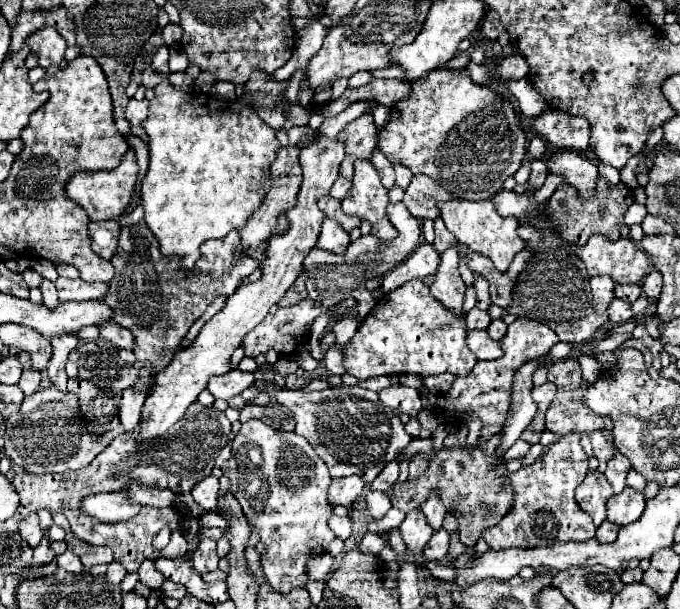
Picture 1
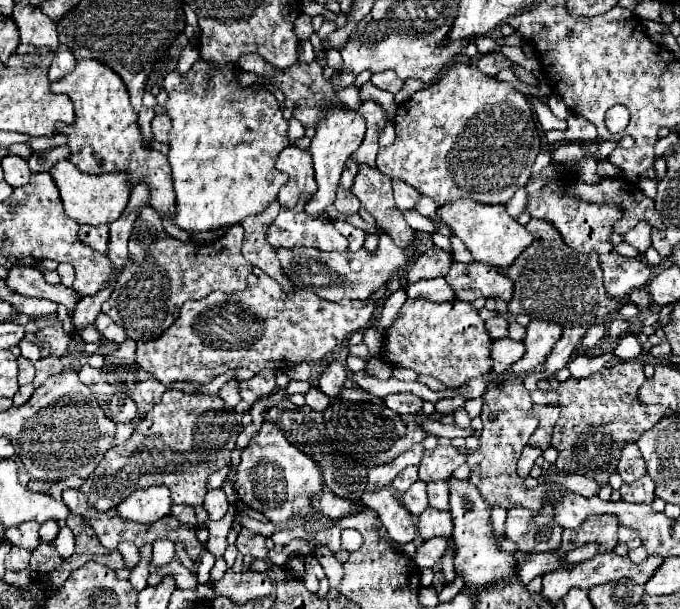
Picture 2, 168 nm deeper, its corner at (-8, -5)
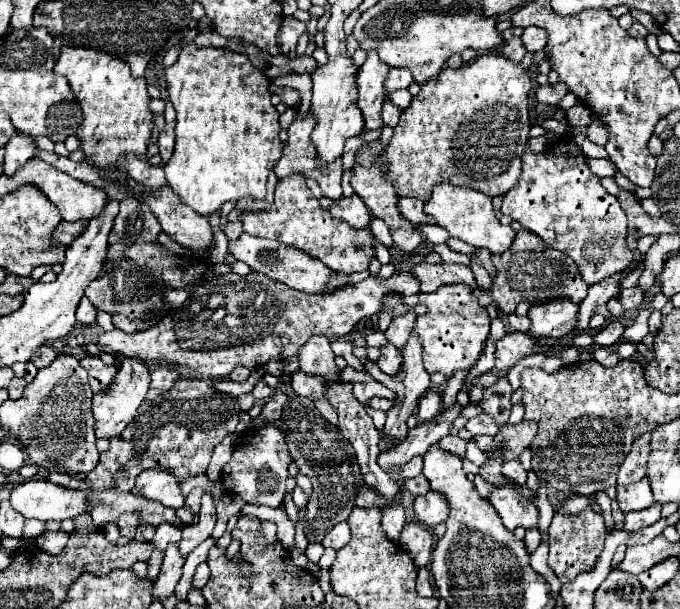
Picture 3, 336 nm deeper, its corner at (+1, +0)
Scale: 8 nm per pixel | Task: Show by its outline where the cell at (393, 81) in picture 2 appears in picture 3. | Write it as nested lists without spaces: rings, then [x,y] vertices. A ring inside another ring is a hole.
[[[390,69],[390,75],[388,75],[384,87],[386,87],[388,93],[392,93],[392,91],[396,91],[396,89],[408,89],[412,83],[414,83],[414,79],[412,79],[412,73],[410,73],[410,71]]]

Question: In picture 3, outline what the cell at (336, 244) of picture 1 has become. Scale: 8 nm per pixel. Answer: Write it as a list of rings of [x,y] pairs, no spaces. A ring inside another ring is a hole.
[[[352,193],[350,197],[340,197],[340,199],[332,201],[328,211],[332,213],[332,217],[342,219],[342,221],[350,223],[352,227],[358,227],[358,229],[366,227],[372,219],[372,213],[368,211],[364,201],[356,193]]]

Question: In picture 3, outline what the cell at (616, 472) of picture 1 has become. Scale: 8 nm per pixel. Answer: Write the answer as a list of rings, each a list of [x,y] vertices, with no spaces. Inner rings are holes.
[[[648,477],[640,479],[638,483],[632,483],[632,485],[626,485],[626,487],[616,487],[618,489],[618,505],[622,509],[622,513],[628,513],[628,511],[640,511],[640,509],[646,509],[654,503],[654,497],[652,497],[652,489],[650,489],[650,481]]]

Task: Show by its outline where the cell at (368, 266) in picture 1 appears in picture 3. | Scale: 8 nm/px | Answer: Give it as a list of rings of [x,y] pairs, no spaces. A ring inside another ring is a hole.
[[[242,233],[238,237],[238,241],[228,243],[228,251],[242,263],[246,263],[252,271],[264,273],[274,281],[286,283],[292,289],[298,291],[306,291],[306,293],[322,293],[324,285],[328,283],[328,279],[334,275],[334,271],[330,267],[326,267],[322,261],[312,259],[310,255],[306,255],[300,249],[288,247],[284,243],[278,241],[268,241],[268,239],[260,239],[260,237],[252,237],[248,233]]]

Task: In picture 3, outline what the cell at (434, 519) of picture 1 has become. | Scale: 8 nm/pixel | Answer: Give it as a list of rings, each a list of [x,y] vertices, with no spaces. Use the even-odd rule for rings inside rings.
[[[416,475],[416,477],[412,477],[412,479],[406,479],[406,481],[404,481],[404,487],[406,487],[414,497],[426,495],[426,493],[430,491],[430,483],[428,483],[428,479],[424,479],[424,475]]]

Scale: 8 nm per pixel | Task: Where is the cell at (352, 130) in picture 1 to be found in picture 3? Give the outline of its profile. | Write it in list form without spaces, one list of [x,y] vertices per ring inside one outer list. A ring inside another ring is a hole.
[[[370,51],[368,59],[360,67],[360,73],[358,73],[358,107],[364,113],[364,121],[366,121],[364,131],[374,131],[374,129],[380,129],[384,125],[380,111],[382,111],[384,93],[386,93],[384,81],[388,77],[388,71],[390,71],[390,67],[384,61],[380,61],[378,51]]]

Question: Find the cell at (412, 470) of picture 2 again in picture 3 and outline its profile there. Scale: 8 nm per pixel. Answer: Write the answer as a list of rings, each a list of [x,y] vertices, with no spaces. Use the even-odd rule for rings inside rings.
[[[422,457],[410,459],[410,461],[398,471],[398,475],[400,475],[402,479],[410,479],[410,477],[416,477],[416,475],[420,475],[420,473],[422,473]]]

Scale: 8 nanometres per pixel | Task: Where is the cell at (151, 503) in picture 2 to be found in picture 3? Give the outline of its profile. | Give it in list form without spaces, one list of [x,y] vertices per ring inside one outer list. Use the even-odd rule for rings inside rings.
[[[148,469],[142,471],[136,479],[136,487],[132,493],[142,493],[146,499],[160,501],[166,507],[180,509],[184,505],[184,495],[180,491],[178,479],[172,475],[172,471],[164,469]]]

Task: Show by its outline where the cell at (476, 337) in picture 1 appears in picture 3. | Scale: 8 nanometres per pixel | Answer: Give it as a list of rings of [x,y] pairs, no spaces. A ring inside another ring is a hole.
[[[508,333],[496,343],[496,369],[508,371],[522,357],[544,353],[544,345],[538,339],[532,339],[528,333]]]

